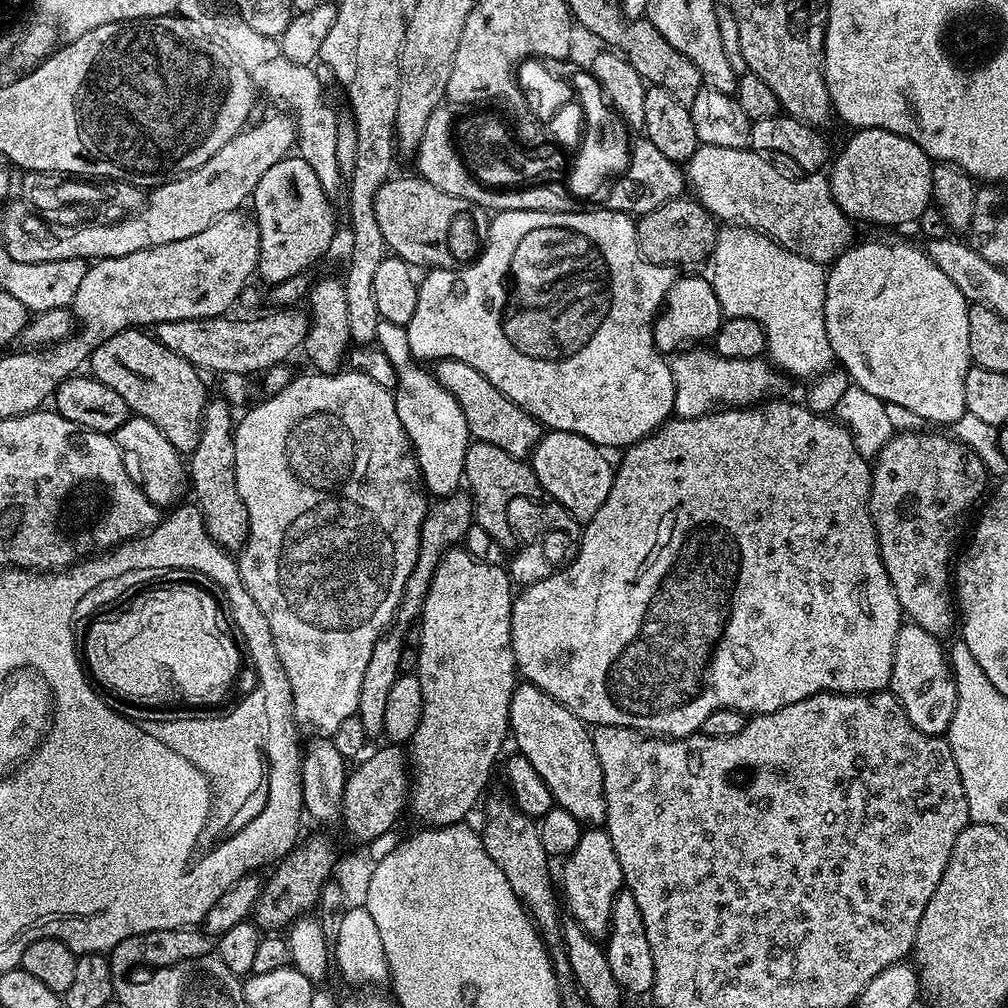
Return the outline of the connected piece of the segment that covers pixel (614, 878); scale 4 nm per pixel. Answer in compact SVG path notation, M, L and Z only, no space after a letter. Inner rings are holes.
M592 826L581 831L578 846L563 861L564 864L564 890L562 886L562 900L566 905L569 915L576 924L582 926L584 930L596 940L603 941L607 937L608 930L612 926L612 911L614 910L614 898L622 891L624 875L622 866L618 866L618 854L614 854L614 846L610 842L607 831L600 826Z

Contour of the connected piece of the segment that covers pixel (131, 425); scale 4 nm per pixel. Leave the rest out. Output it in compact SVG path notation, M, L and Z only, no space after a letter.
M135 414L129 415L128 420L118 426L114 439L122 454L126 474L130 474L130 478L139 484L146 498L150 498L150 502L154 502L157 508L168 510L185 499L190 488L185 457L170 442L170 438L166 438L166 434L154 426L154 422Z

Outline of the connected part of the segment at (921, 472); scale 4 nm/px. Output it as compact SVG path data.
M900 430L886 442L871 465L872 493L868 509L872 512L886 574L890 574L894 594L898 594L901 613L911 623L922 626L922 630L948 638L958 624L958 612L954 607L954 580L950 575L950 565L958 552L956 539L964 532L964 519L968 511L977 507L976 499L980 495L985 495L990 474L982 458L978 458L978 454L974 454L961 441L948 434L939 436L936 430L928 431L932 432Z

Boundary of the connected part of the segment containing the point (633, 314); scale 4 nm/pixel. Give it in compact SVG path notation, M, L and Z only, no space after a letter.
M606 206L592 208L589 212L579 212L579 210L570 212L543 212L542 210L510 210L509 212L498 212L491 217L488 225L488 235L482 244L482 251L471 264L465 264L458 268L434 268L423 273L424 280L422 276L418 284L418 306L414 309L414 318L410 318L410 322L406 325L408 330L408 349L411 350L413 357L420 362L461 360L470 366L474 366L474 370L478 370L478 374L482 374L482 378L486 378L486 382L490 382L490 386L494 386L499 392L506 394L506 398L510 398L510 402L514 402L522 410L526 410L526 414L533 416L545 429L553 432L573 432L579 436L585 436L587 440L599 444L605 450L611 450L611 448L627 450L639 440L644 440L651 432L656 431L657 428L664 425L674 413L674 398L676 395L674 394L672 365L667 359L663 360L660 357L659 350L661 351L661 349L658 347L658 341L654 331L656 318L660 315L660 309L664 306L667 294L678 280L678 277L672 272L675 271L671 267L652 264L640 253L638 238L636 237L636 220L627 212L615 212Z

